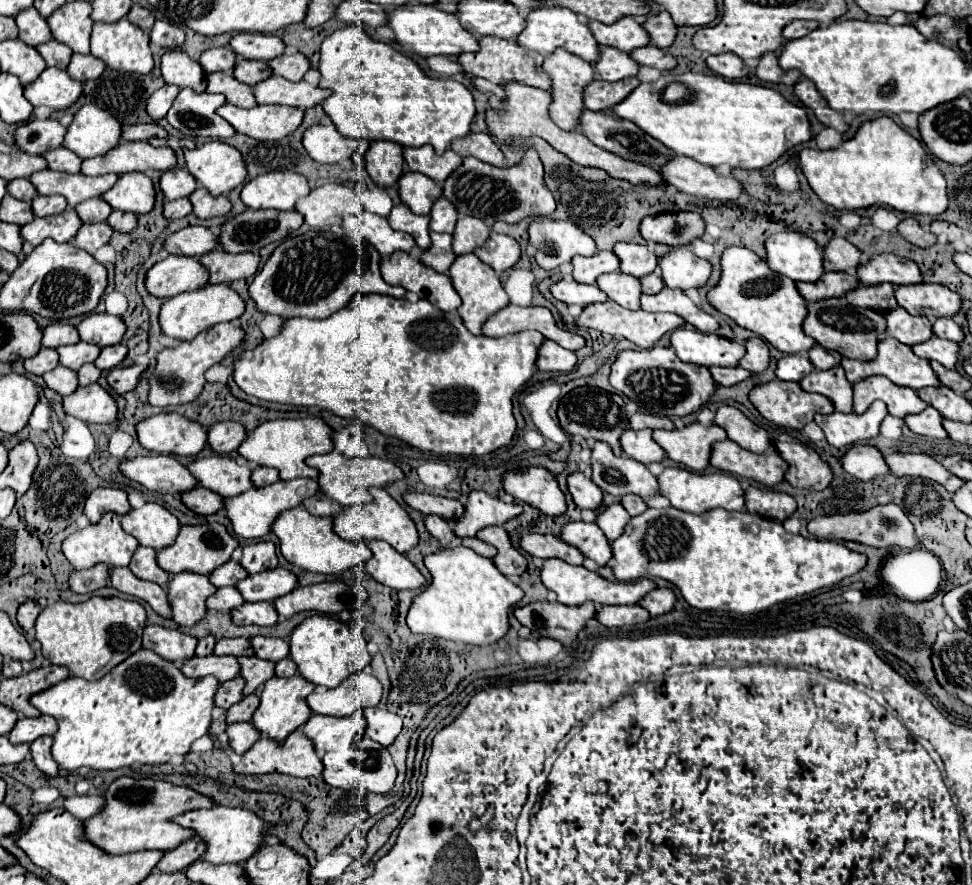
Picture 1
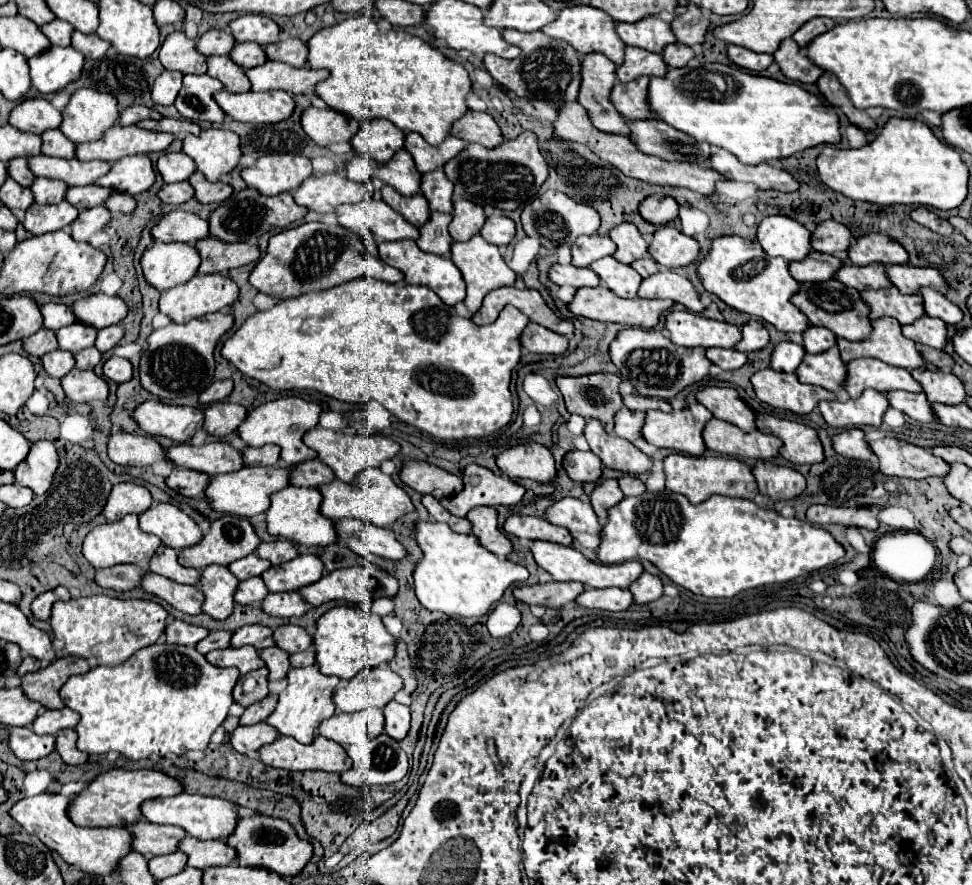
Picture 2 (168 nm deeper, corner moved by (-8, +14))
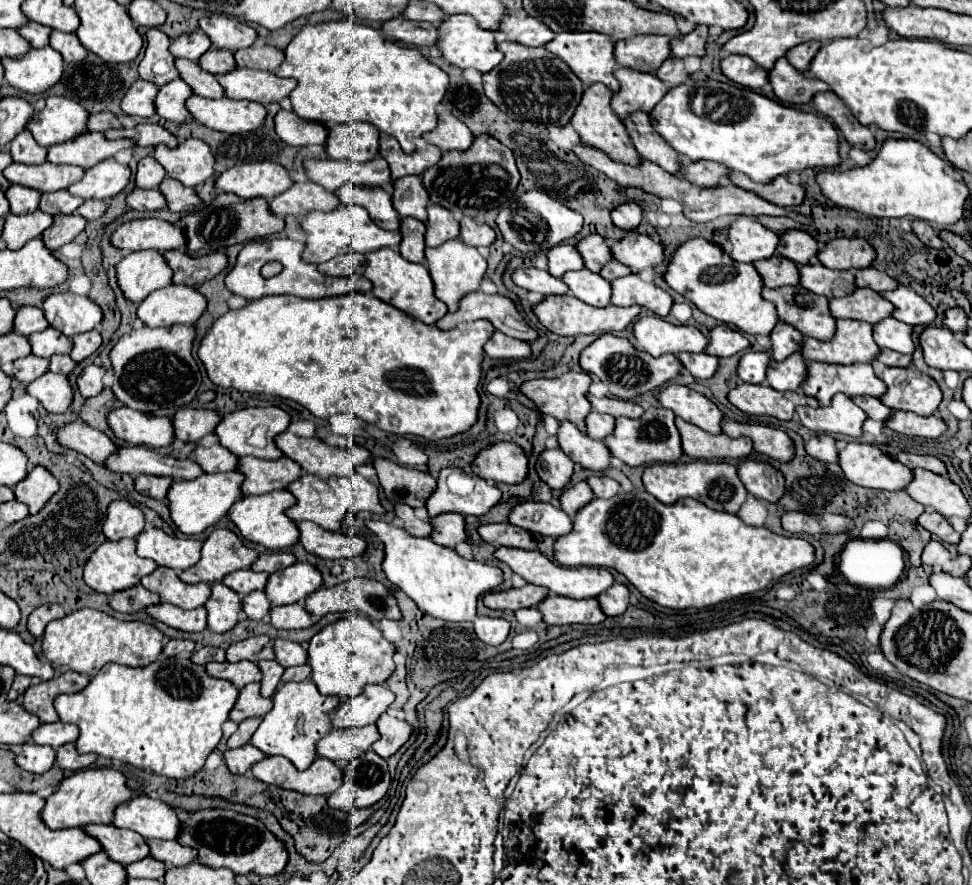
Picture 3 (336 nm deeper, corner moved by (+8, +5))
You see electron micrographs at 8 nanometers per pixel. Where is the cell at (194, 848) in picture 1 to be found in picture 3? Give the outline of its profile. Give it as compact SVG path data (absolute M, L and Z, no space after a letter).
M86 825L82 831L94 837L102 851L120 865L128 865L150 855L148 845L134 831L118 829L114 825Z

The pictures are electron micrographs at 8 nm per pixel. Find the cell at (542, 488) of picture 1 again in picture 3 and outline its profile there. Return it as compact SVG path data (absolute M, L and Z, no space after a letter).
M492 443L478 451L472 461L472 473L496 483L522 483L528 473L528 459L516 443Z

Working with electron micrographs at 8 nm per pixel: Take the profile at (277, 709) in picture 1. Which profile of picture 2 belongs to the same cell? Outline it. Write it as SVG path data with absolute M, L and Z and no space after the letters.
M316 664L312 666L304 666L304 668L290 668L288 670L288 688L284 692L280 692L278 696L278 704L274 708L274 712L266 718L266 722L270 726L274 726L280 734L284 736L292 736L302 744L312 742L312 738L316 736L316 728L318 724L334 714L334 704L332 704L332 692L338 686L338 678L336 676L326 676L318 670Z

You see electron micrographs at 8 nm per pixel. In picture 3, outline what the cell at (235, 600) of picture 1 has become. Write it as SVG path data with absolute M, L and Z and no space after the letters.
M254 591L252 595L244 597L244 613L248 619L264 619L272 609L264 591Z

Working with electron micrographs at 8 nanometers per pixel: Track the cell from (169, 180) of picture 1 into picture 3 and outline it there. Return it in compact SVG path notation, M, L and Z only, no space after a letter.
M144 157L138 161L138 171L136 171L136 187L140 189L156 189L160 179L166 177L164 167L156 163L152 157Z

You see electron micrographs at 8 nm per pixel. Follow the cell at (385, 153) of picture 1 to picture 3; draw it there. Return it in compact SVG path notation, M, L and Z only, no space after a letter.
M344 123L332 125L324 143L326 155L330 159L352 159L370 161L378 155L380 133L368 123Z

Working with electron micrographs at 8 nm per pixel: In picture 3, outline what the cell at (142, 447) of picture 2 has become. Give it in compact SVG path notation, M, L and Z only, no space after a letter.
M80 419L64 425L62 429L58 429L56 441L62 447L74 449L74 451L86 455L94 463L104 463L104 459L108 455L112 455L112 451L116 449L116 445L102 431L86 425Z

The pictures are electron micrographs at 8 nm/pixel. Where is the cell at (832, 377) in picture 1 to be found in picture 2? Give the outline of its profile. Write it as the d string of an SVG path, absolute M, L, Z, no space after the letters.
M832 346L832 350L826 350L824 354L806 354L804 362L796 370L796 376L804 384L814 384L830 392L838 392L844 388L848 370L840 360L838 348Z

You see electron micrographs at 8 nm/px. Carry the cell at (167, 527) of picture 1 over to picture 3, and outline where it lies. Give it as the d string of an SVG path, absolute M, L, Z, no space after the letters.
M146 527L138 537L138 555L156 561L162 567L170 567L174 571L186 571L200 561L202 541L194 537L170 537L162 529Z

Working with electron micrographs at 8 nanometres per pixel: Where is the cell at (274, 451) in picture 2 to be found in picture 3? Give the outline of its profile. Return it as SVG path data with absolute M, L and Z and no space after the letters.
M200 443L196 445L196 449L192 451L194 463L198 463L202 467L204 473L222 473L222 471L234 471L238 457L232 455L226 447L222 447L220 443L212 445L212 447L202 447Z

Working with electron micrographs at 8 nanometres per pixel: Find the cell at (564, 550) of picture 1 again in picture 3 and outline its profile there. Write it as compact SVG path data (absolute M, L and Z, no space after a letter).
M510 523L480 525L478 535L494 547L506 545L506 547L518 547L518 549L536 549L534 537L528 531L524 531L516 525L510 525Z

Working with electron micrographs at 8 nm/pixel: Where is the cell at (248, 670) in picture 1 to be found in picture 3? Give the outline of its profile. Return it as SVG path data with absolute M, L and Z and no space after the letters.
M260 661L258 663L262 667L262 673L264 673L264 679L262 679L262 695L264 697L272 697L278 683L280 683L280 677L284 673L282 665L278 661Z

